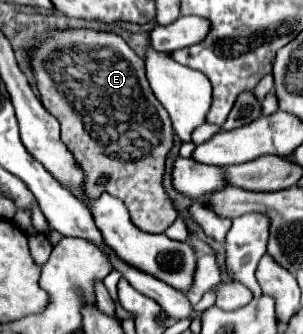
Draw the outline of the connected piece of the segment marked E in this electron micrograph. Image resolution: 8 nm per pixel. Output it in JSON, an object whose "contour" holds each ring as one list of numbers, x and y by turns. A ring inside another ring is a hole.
{"contour":[[75,29,75,31,61,31,61,33,51,33,49,37,45,37,39,45,37,45,37,55,57,55,57,67,33,67,33,73,35,73,35,79,37,79,37,87,39,87,39,93,41,93,41,103,47,107,47,111,51,115,55,115,59,121,61,121,61,141,65,143,65,147,73,153,75,157,75,163,81,167,81,171,85,173,85,197,89,201,93,199,99,199,99,195,103,191,107,191,109,195,121,199,125,203,125,207,129,209,131,213,131,221,133,225,137,225,141,231,147,231,147,233,163,233,171,223,173,219,177,217,177,211,175,211,175,205,169,197,169,193,165,191,163,187,163,175,165,175,165,159,169,155,169,151,173,149,175,145,175,133,173,133,173,127,169,123,169,115,165,111,165,107,155,99,147,79,145,79,145,63,141,57,137,57,129,45,125,45,125,41,115,35,115,33,97,33,97,31,91,31,91,29],[85,123,93,123,93,135,85,129],[101,173,107,173,111,177,111,183,107,183,107,189,103,187,97,187,93,181,101,175]]}

